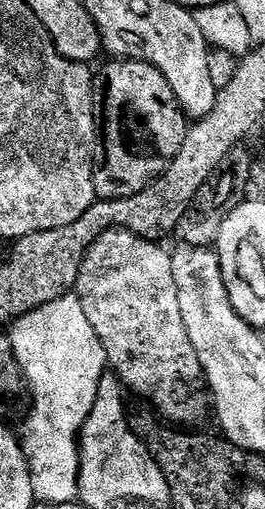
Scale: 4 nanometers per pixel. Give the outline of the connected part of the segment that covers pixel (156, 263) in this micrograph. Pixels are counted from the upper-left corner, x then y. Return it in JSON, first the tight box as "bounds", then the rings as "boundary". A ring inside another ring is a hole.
{"bounds":[76,231,208,425],"boundary":[[[105,231],[96,242],[90,246],[88,253],[82,262],[82,268],[78,274],[78,285],[76,294],[84,305],[84,313],[88,321],[92,324],[92,329],[96,329],[96,337],[100,337],[100,345],[104,345],[104,353],[109,370],[118,376],[122,386],[127,392],[139,395],[142,399],[147,399],[153,410],[157,412],[163,420],[169,421],[174,425],[194,425],[208,415],[208,391],[204,386],[204,372],[200,365],[200,357],[196,349],[192,349],[192,340],[188,337],[188,329],[184,329],[184,316],[180,314],[180,293],[176,293],[176,277],[172,277],[171,252],[165,251],[162,245],[157,242],[141,239],[138,235],[133,235],[130,231]]]}

